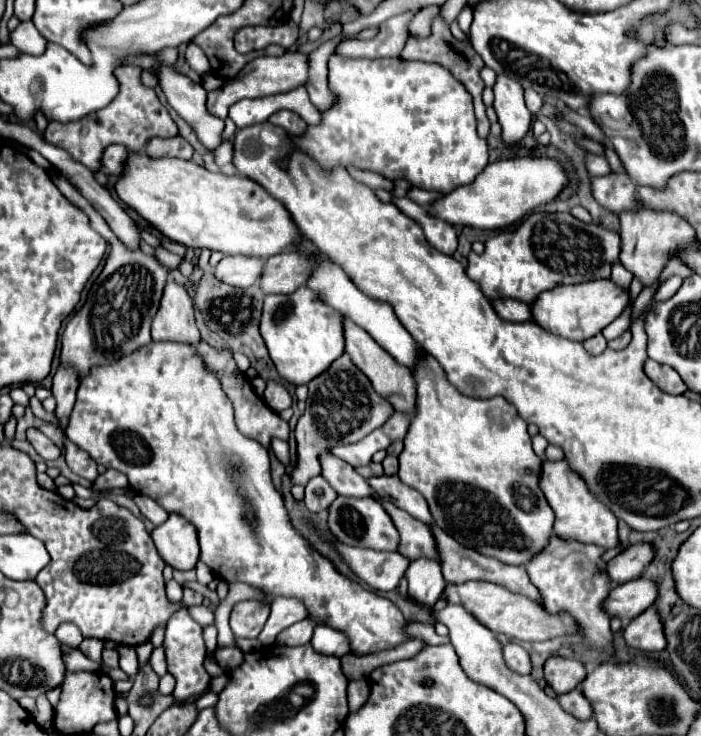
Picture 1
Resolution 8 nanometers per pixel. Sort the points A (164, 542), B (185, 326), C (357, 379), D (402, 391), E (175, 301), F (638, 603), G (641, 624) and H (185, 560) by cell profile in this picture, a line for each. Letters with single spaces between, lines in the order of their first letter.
A H
B E
C
D
F
G

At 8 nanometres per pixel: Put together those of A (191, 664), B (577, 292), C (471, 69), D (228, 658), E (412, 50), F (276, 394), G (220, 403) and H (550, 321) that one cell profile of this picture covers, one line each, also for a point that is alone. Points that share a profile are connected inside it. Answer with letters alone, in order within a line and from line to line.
A
B H
C E
D
F
G

